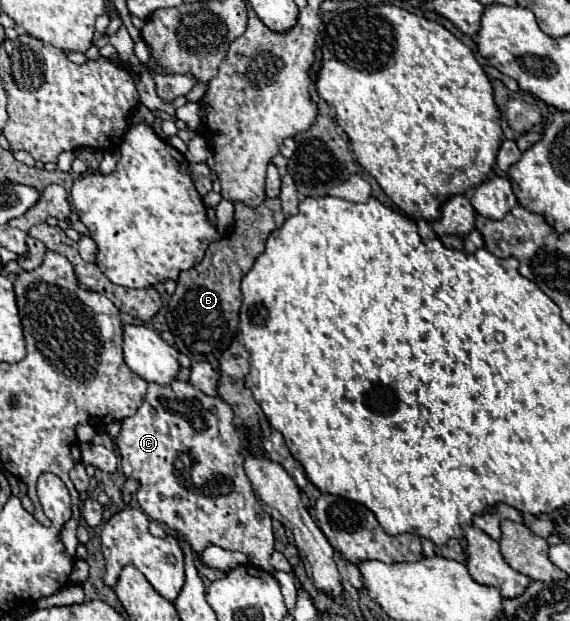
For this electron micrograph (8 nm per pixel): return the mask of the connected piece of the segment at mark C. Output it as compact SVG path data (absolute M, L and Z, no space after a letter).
M172 380L168 386L160 386L156 382L148 384L146 398L138 412L126 420L122 420L122 432L118 438L122 470L126 476L136 478L140 482L140 490L136 498L140 508L152 518L166 524L176 534L188 538L192 548L200 554L208 544L222 546L226 550L238 550L248 556L248 562L264 572L276 574L270 564L270 556L274 552L274 536L272 536L272 518L258 504L250 480L244 474L244 440L240 428L232 424L234 412L232 408L220 400L218 396L206 396L202 390L194 388L190 382Z

